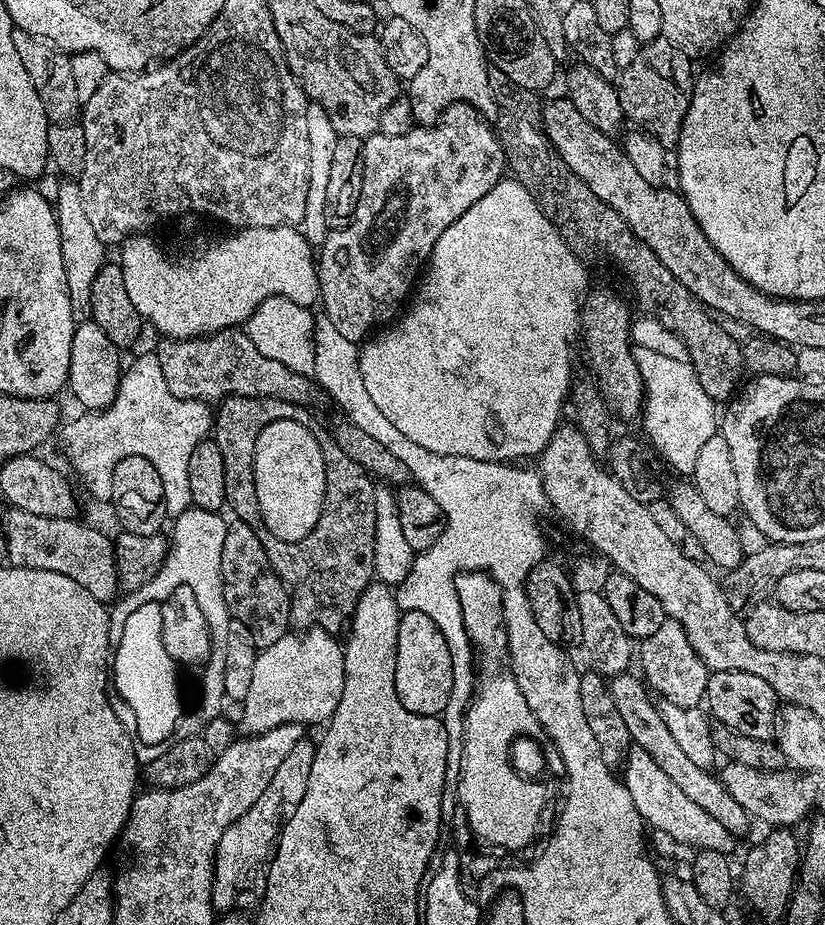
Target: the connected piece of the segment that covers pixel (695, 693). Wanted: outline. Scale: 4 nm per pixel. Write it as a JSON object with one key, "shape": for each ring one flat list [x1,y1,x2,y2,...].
{"shape":[[671,618,665,619,664,624,658,626,658,630,654,630,654,634,650,634,639,645,638,660,639,656,641,668,639,671,647,687,657,697,674,702,674,706,679,708,701,707,710,669,695,652,694,647,690,644,690,639,678,621]]}

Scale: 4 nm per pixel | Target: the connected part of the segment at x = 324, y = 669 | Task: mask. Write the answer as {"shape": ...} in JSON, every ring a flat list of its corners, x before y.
{"shape":[[311,627,305,629,304,631,298,632,289,632,278,640,274,642,273,646,268,646,264,649,261,649,257,655,254,662,253,669,253,679,250,682,250,689,247,698,242,701,240,708,242,708,242,714,240,716,240,724,238,720,238,726,242,728,241,733,243,735,256,735,258,733,265,733,266,730,272,730,276,726,284,724,318,724,321,722,326,722,331,719,334,710,337,709,338,702,342,698,342,690,345,689,345,660,344,660,344,651,341,643,333,636,327,633,323,628]]}

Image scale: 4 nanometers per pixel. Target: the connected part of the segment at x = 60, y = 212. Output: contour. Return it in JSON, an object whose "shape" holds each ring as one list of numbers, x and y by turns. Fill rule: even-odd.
{"shape":[[64,182,64,185,54,195,56,209,56,221,60,231,62,242,62,262,66,266,66,286,70,294,70,306,77,322,91,321,90,310,90,286,94,286,94,274,106,262,106,246,98,238,94,225,86,215,86,209,82,202,82,190,79,183]]}

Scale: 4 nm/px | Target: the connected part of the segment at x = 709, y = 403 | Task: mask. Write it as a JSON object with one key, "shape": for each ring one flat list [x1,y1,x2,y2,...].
{"shape":[[636,348,636,365,644,379,644,432,647,443,652,445,662,456,663,454,684,474,691,474,698,462,698,450,710,442,712,436,718,432,718,404,708,397,704,383,700,381,700,375,692,367,688,360,668,358,663,354,657,354,654,350]]}

